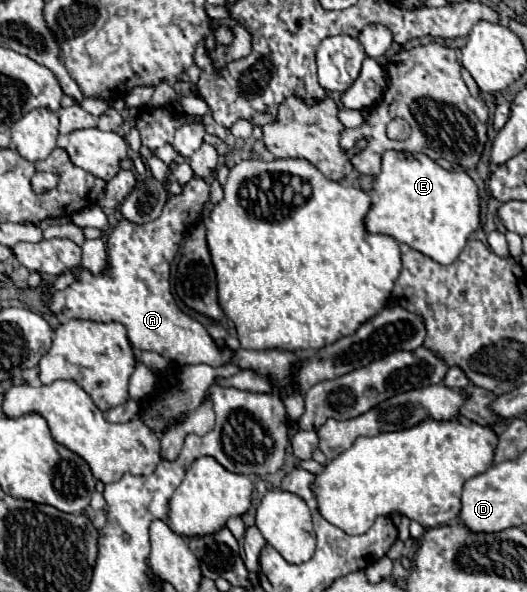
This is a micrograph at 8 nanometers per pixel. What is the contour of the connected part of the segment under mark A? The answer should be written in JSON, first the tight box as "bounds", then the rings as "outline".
{"bounds":[50,177,304,395],"outline":[[[194,177],[190,183],[182,187],[182,193],[172,197],[158,219],[134,225],[124,219],[108,237],[108,267],[102,275],[92,275],[82,269],[82,277],[78,283],[68,285],[64,291],[52,291],[50,309],[62,313],[66,319],[90,319],[100,323],[122,323],[128,331],[128,339],[134,349],[156,351],[166,359],[178,365],[194,365],[206,363],[210,367],[220,367],[226,363],[234,363],[240,369],[252,369],[260,377],[270,379],[270,383],[280,389],[284,395],[294,395],[300,391],[296,383],[294,367],[304,361],[292,351],[230,351],[226,345],[218,347],[218,343],[210,337],[210,333],[184,313],[170,291],[170,261],[178,249],[180,241],[186,235],[186,225],[196,221],[196,211],[202,211],[202,205],[210,199],[210,187]]]}

